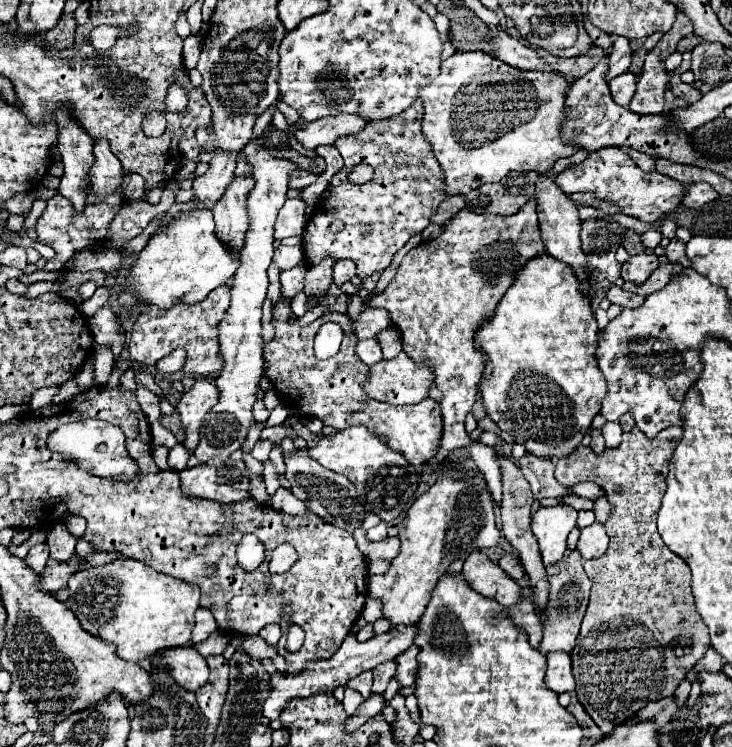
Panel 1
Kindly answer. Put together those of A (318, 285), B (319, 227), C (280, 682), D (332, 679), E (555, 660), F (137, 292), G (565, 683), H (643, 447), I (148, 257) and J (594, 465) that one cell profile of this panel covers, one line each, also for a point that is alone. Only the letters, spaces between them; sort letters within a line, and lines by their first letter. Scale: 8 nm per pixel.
A
B
C D
E G
F I
H J

